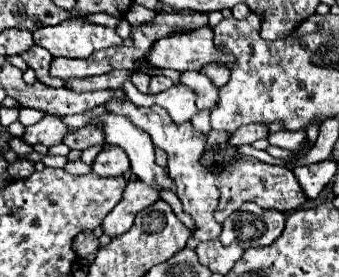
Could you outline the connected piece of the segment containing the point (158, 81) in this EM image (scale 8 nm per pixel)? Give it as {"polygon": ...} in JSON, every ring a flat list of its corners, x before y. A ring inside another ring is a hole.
{"polygon":[[159,74,159,76,153,76,153,78,151,78,151,88,149,88,149,92,161,92,161,90,167,90,167,88,171,88,171,86,173,86,173,80,167,78,167,76,163,76,163,74]]}

